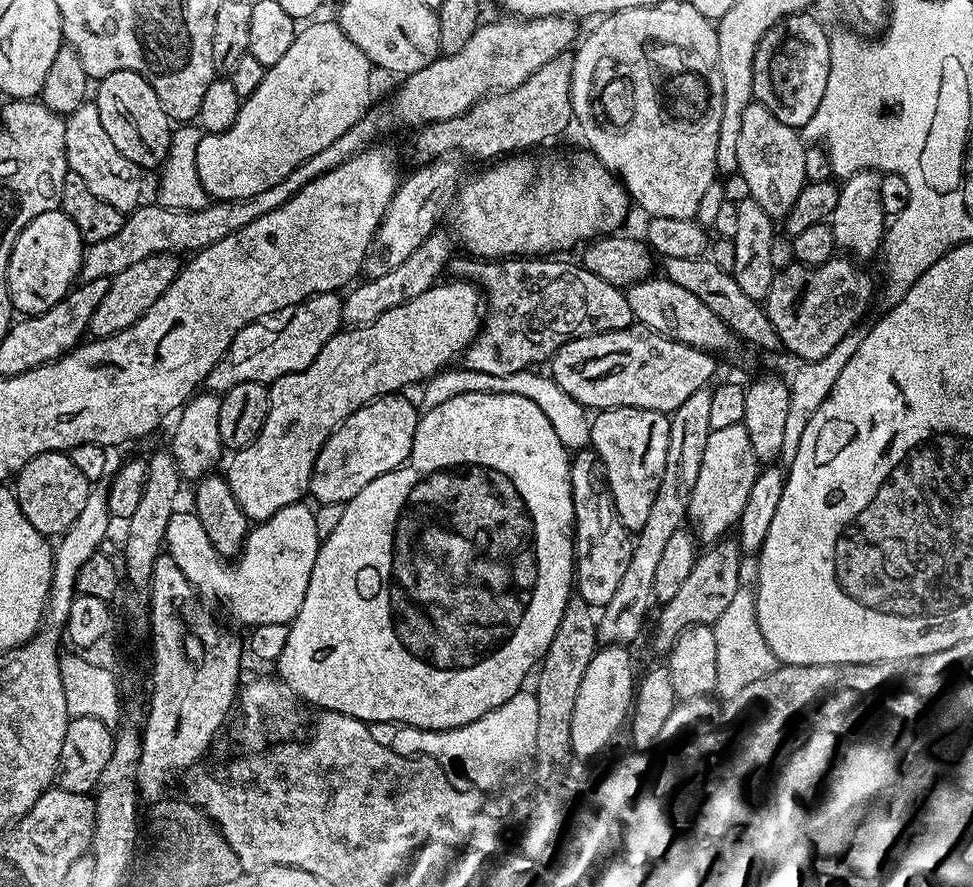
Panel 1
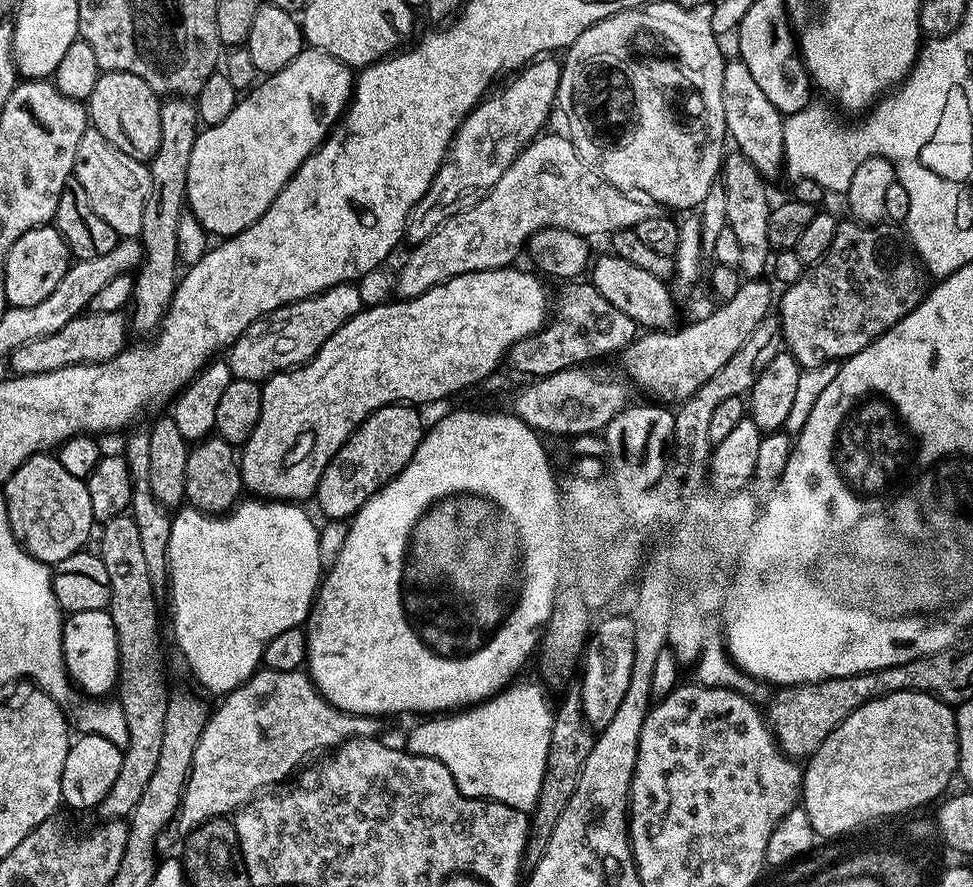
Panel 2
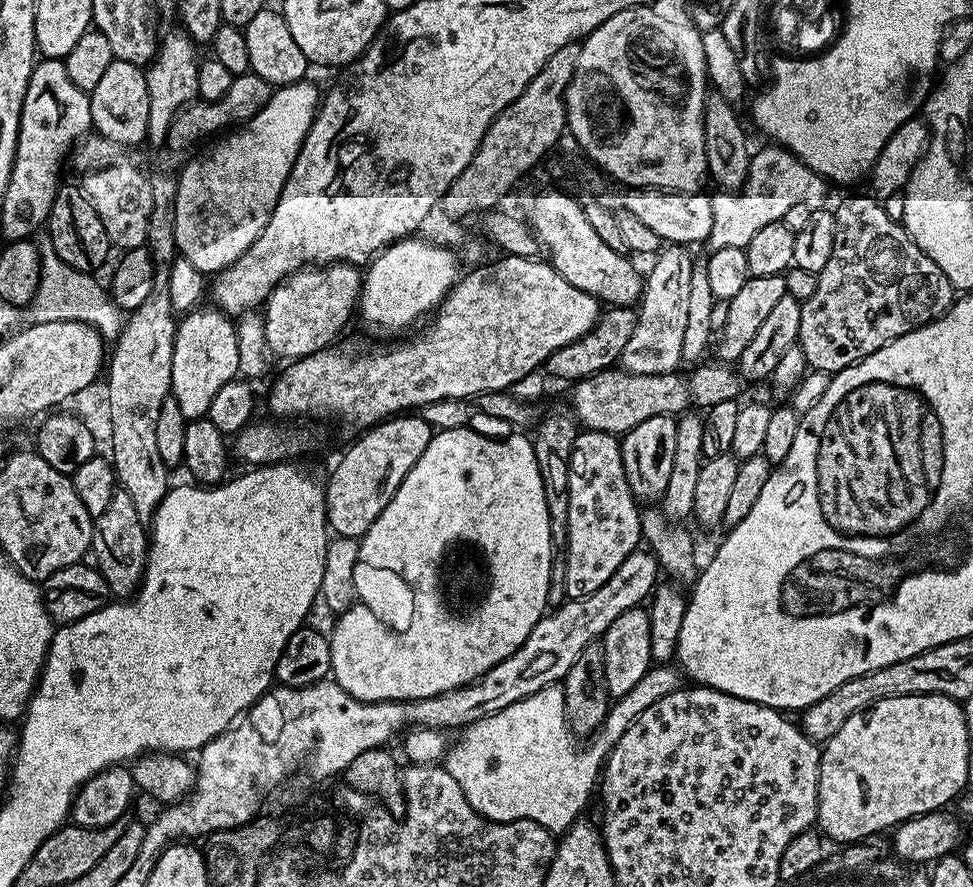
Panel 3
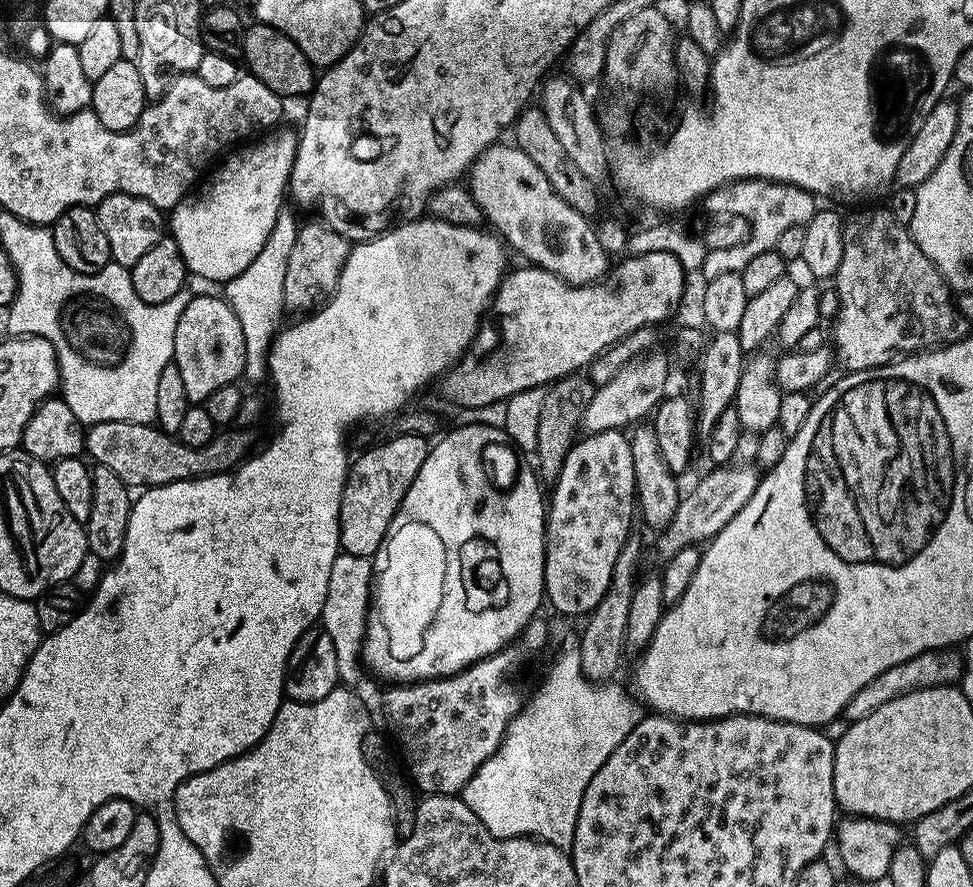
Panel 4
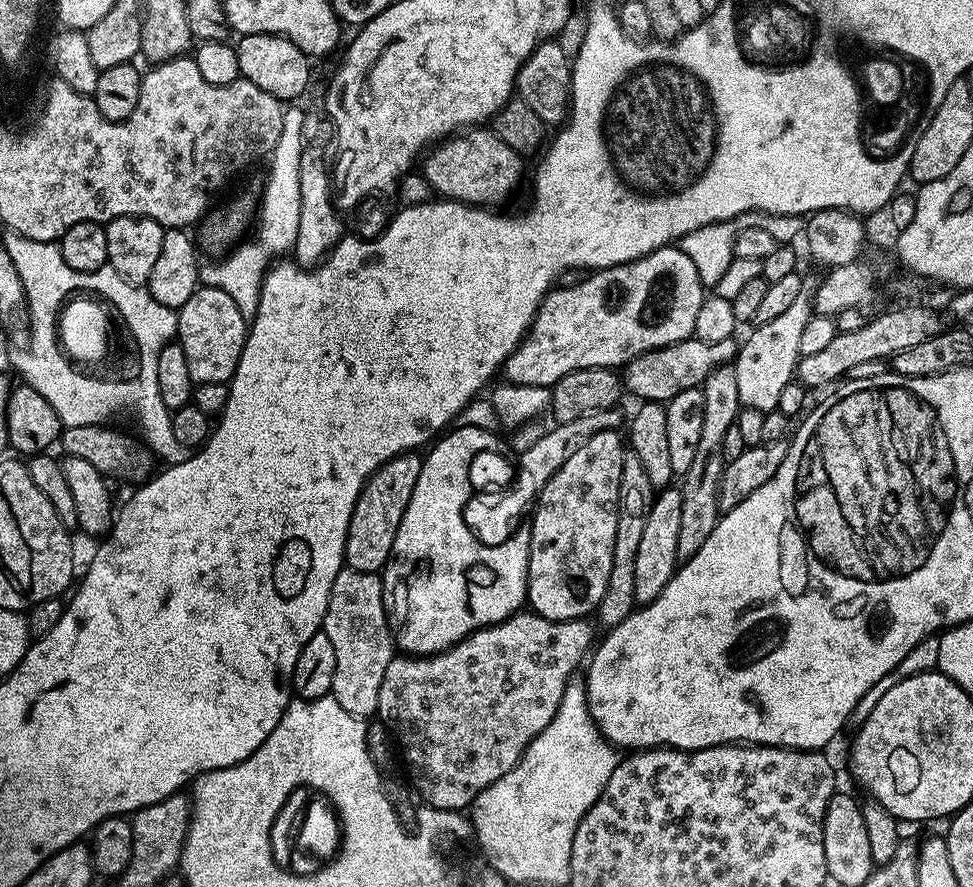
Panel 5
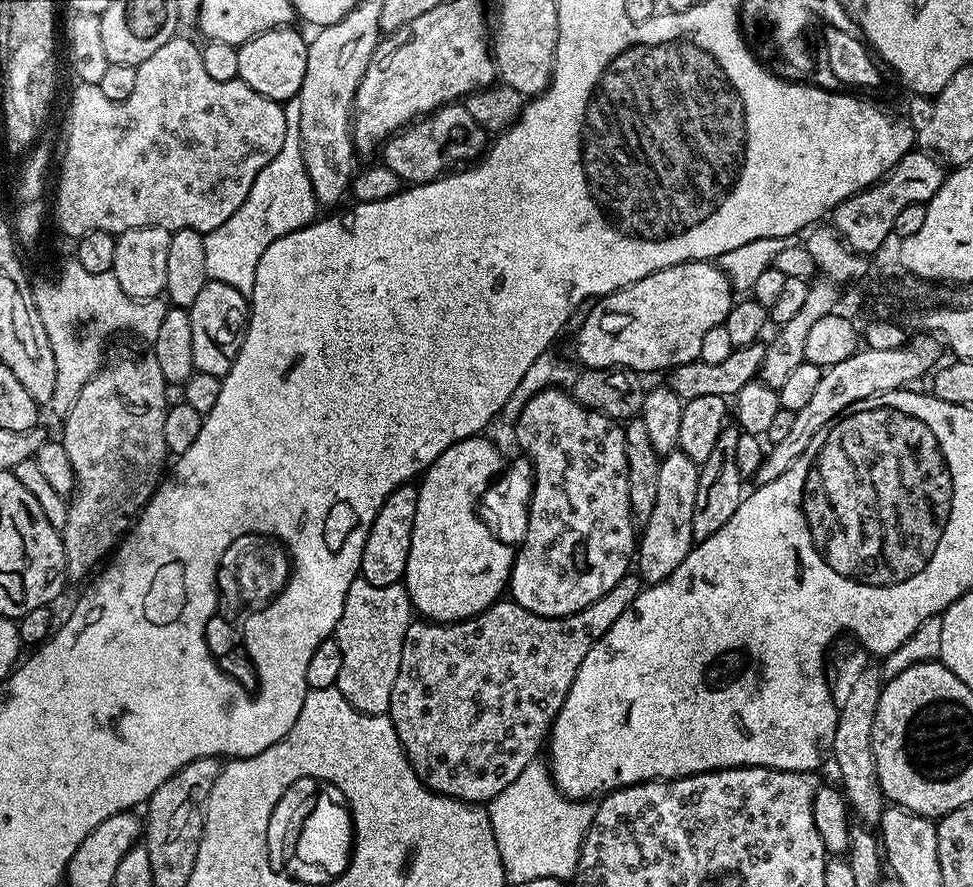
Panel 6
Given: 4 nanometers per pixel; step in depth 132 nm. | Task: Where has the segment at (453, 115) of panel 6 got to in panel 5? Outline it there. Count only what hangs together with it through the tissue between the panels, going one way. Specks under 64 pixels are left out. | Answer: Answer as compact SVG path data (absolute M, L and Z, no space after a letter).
M473 126L435 145L423 157L422 171L437 197L459 200L461 204L500 206L496 204L506 203L524 176L520 160L523 160L521 153L506 146L491 127Z

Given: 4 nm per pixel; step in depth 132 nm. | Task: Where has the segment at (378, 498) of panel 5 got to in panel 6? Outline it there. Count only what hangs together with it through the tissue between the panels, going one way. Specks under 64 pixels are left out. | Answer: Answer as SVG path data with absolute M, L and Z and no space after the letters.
M415 483L400 484L390 498L382 502L370 526L360 563L359 577L370 582L370 586L394 586L403 581L406 558L410 554L410 538L414 534L414 514L418 514L419 493L420 489Z

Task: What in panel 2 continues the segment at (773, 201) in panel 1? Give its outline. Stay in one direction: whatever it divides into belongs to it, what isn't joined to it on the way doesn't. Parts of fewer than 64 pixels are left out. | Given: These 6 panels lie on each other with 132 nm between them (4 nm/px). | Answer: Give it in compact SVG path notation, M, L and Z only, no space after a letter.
M739 58L729 59L722 70L722 110L727 135L734 143L735 151L741 152L765 178L781 175L784 167L784 116L762 94L758 82L750 75L746 62Z

